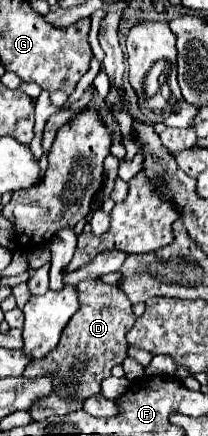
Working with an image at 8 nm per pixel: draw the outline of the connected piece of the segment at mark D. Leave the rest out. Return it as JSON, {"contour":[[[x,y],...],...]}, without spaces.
{"contour":[[[89,278],[77,284],[77,294],[81,308],[73,314],[67,322],[61,340],[55,350],[51,350],[45,358],[31,362],[25,368],[25,378],[37,376],[51,376],[53,380],[53,394],[33,402],[31,416],[33,420],[45,420],[51,414],[69,414],[83,408],[83,402],[89,396],[101,392],[103,378],[111,376],[111,368],[121,364],[127,358],[127,332],[135,324],[135,316],[131,312],[131,302],[119,290],[119,286],[103,284],[97,278]]]}

